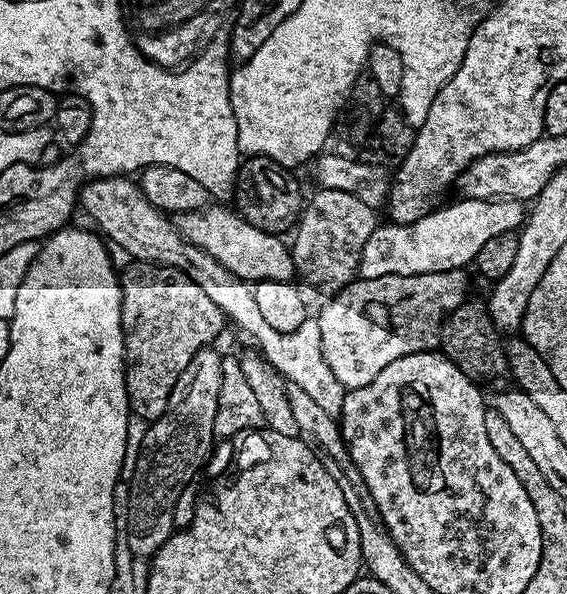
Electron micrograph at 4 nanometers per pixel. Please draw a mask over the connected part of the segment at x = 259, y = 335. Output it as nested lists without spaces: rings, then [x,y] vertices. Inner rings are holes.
[[[104,176],[92,179],[82,185],[78,203],[99,223],[98,231],[112,245],[124,248],[132,261],[148,260],[150,264],[164,264],[167,268],[176,268],[179,272],[197,282],[212,302],[222,310],[224,317],[231,320],[243,332],[248,332],[256,340],[264,360],[267,361],[282,379],[295,383],[308,393],[327,414],[338,419],[343,412],[347,390],[333,372],[329,370],[321,350],[321,328],[316,317],[308,316],[305,322],[291,332],[277,331],[266,323],[261,311],[257,310],[257,298],[248,281],[237,278],[217,262],[205,250],[193,246],[180,234],[178,227],[171,224],[166,215],[145,198],[134,179],[125,176]]]

